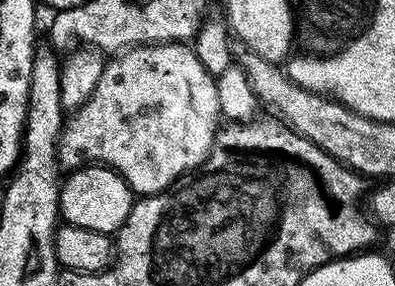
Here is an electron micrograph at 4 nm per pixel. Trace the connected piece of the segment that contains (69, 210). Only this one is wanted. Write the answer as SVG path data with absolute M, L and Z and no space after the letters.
M99 164L81 166L69 174L72 175L69 178L67 175L60 187L60 213L63 221L70 226L115 235L126 216L130 216L134 201L134 191L128 186L126 179L115 170Z

